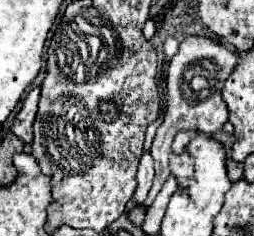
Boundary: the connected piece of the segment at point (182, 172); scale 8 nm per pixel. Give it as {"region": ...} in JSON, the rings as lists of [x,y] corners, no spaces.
{"region":[[[183,152],[183,154],[171,154],[169,156],[169,170],[171,170],[171,176],[177,178],[177,184],[179,188],[187,188],[191,178],[193,178],[193,158]]]}

